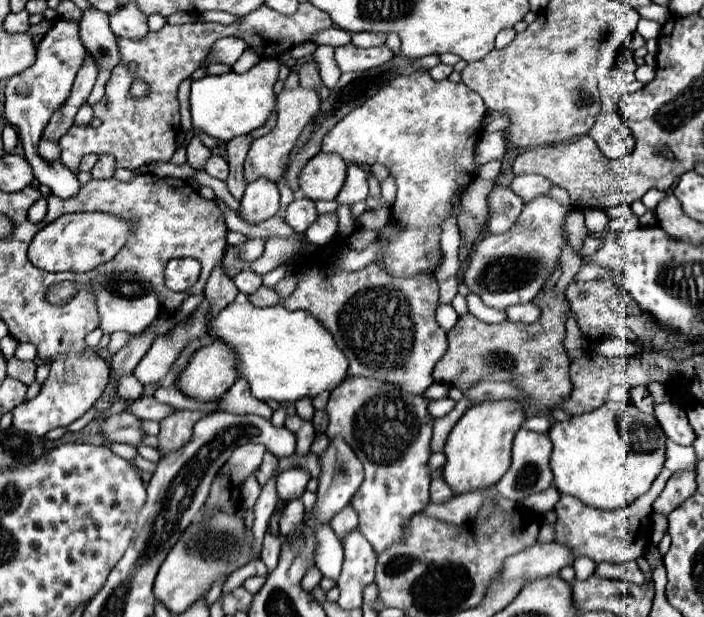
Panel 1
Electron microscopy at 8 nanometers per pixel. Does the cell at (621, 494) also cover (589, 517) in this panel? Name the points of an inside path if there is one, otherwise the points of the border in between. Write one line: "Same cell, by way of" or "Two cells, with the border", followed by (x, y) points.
Two cells, with the border (562, 495), (575, 496), (575, 498), (579, 498), (587, 506), (592, 506), (593, 508), (616, 510), (627, 506), (633, 500), (648, 492), (657, 478)

